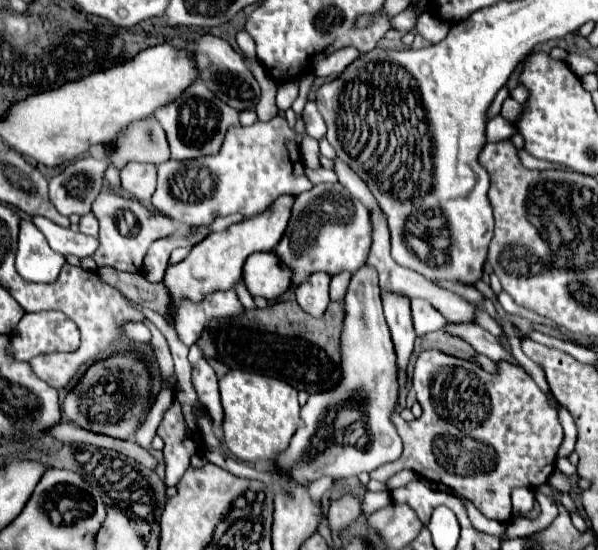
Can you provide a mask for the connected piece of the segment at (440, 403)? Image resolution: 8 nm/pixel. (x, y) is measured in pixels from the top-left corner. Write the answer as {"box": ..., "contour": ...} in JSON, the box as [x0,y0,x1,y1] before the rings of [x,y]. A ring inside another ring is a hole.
{"box":[369,350,563,522],"contour":[[[425,350],[419,354],[413,370],[413,388],[417,400],[423,406],[421,418],[405,422],[399,416],[393,416],[397,432],[403,440],[403,454],[397,462],[373,470],[369,476],[387,482],[393,474],[403,468],[409,468],[417,474],[423,474],[429,480],[443,482],[469,498],[473,506],[491,520],[509,522],[513,516],[511,510],[511,492],[517,486],[525,484],[545,484],[547,476],[553,474],[555,454],[563,440],[563,430],[557,418],[557,412],[547,404],[543,392],[533,382],[533,378],[517,364],[499,362],[495,374],[487,374],[479,364],[447,356],[439,350]]]}

